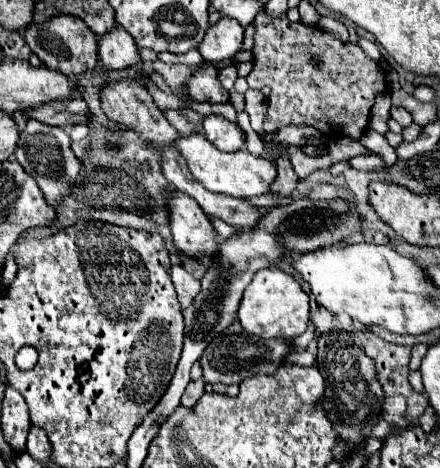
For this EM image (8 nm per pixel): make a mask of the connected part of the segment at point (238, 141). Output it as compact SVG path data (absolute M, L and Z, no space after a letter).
M207 116L203 120L205 138L223 152L237 152L245 146L245 130L237 122L229 122L223 116Z

